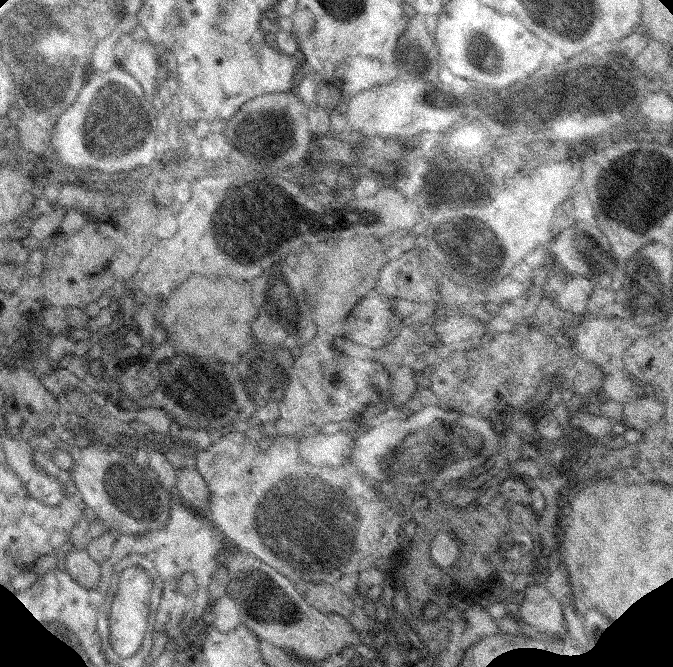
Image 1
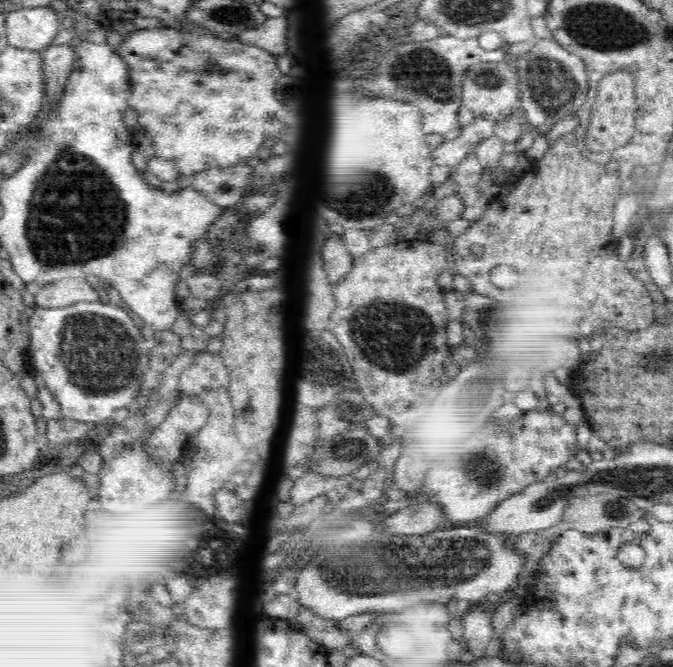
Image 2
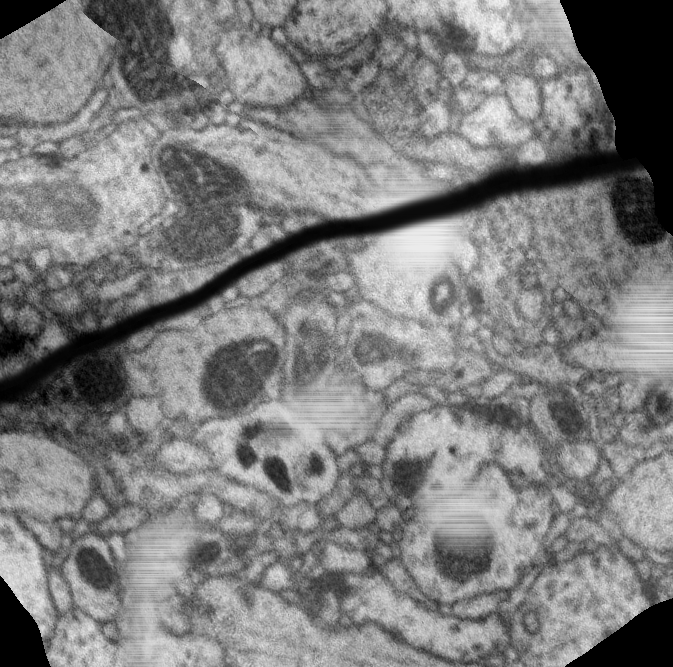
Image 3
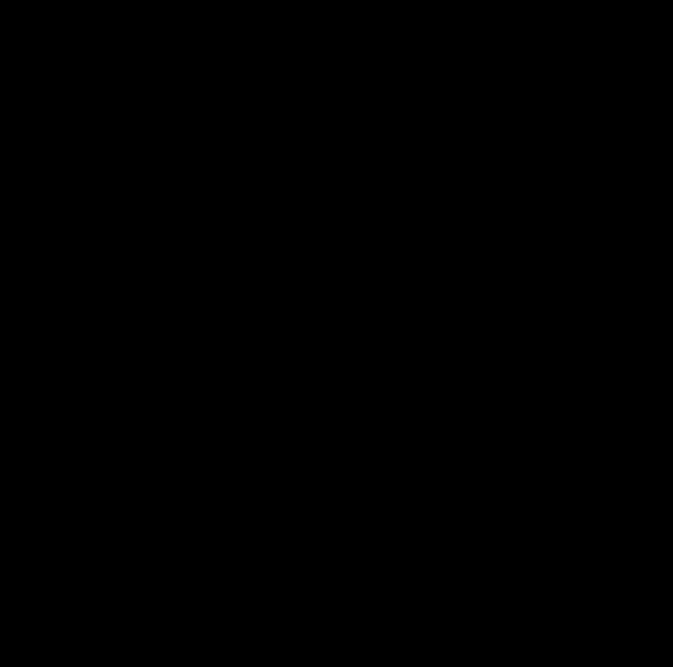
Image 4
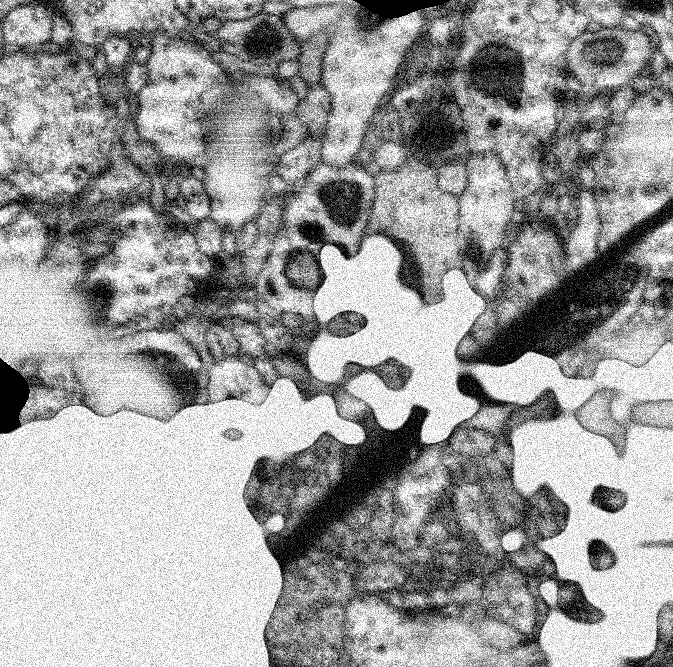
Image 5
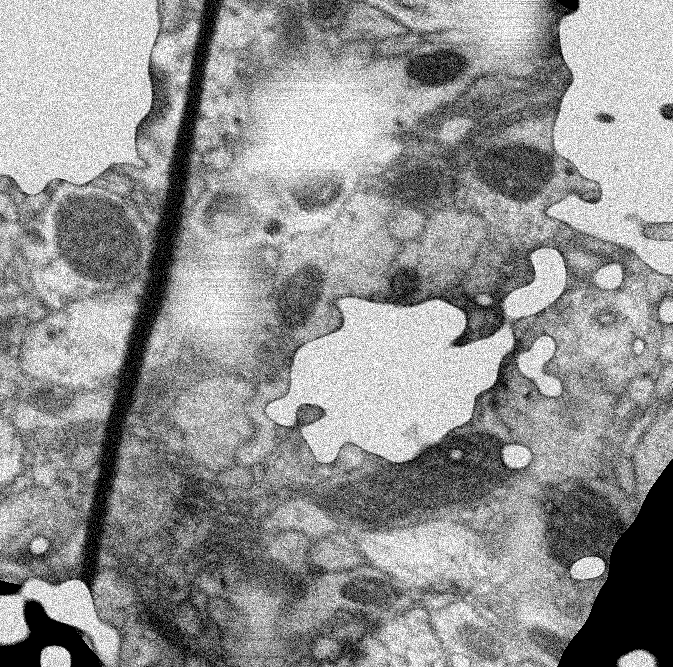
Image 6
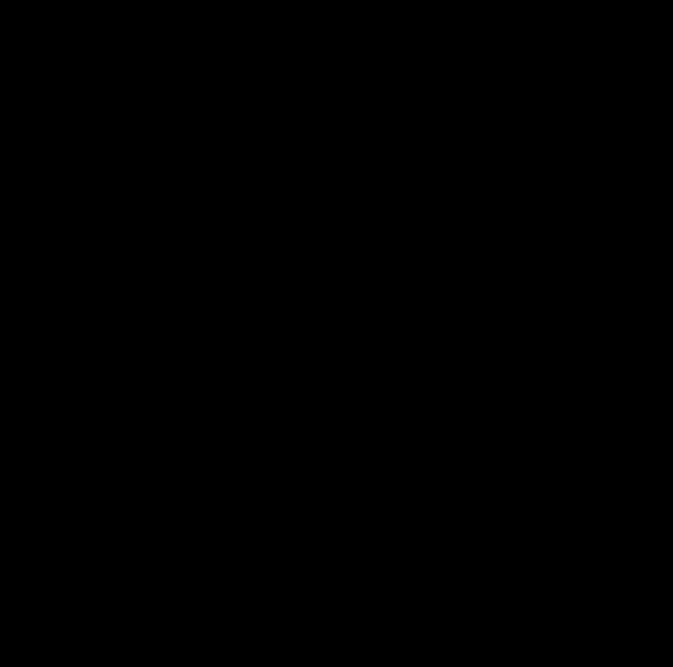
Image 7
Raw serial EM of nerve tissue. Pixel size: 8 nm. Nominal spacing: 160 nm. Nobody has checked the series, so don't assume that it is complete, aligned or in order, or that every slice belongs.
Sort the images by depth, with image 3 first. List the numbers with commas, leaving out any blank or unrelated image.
3, 5, 6, 2, 1

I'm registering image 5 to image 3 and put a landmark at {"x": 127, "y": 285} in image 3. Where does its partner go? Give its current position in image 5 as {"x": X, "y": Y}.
{"x": 569, "y": 199}

